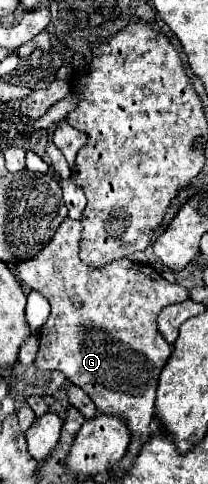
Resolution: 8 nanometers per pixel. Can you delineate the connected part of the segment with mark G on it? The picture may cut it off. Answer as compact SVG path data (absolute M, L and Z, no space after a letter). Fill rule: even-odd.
M65 219L43 253L17 265L19 281L43 293L51 303L49 321L41 329L35 367L61 371L91 397L101 413L121 417L131 439L147 443L157 379L171 355L171 345L157 329L157 313L171 303L187 301L189 291L169 283L149 265L129 259L119 259L105 269L89 269L79 259L81 229L79 219ZM101 271L107 275L101 277Z

